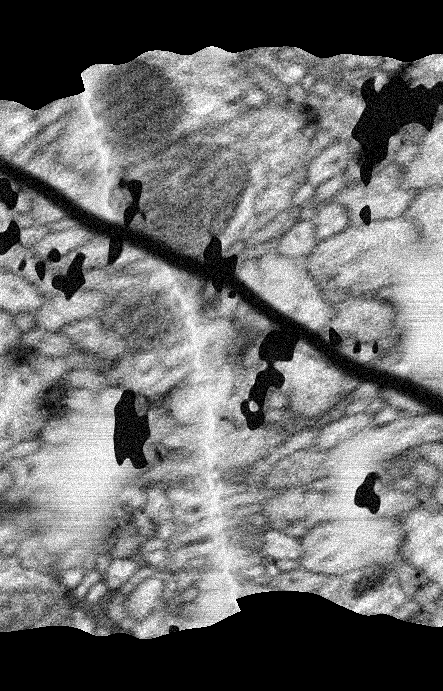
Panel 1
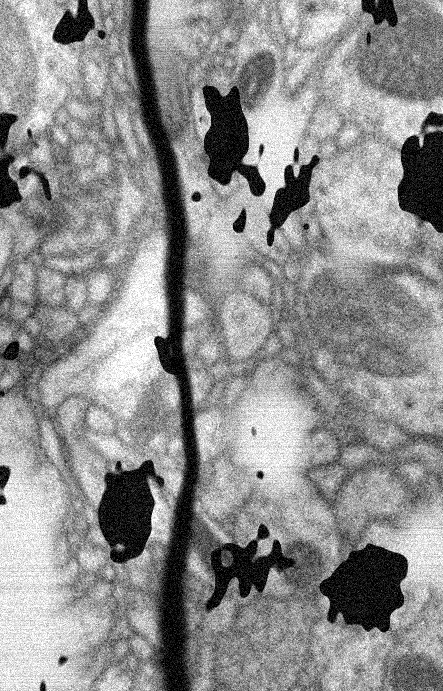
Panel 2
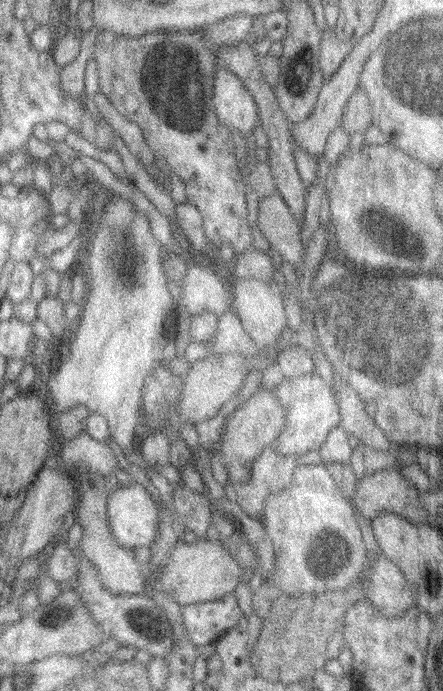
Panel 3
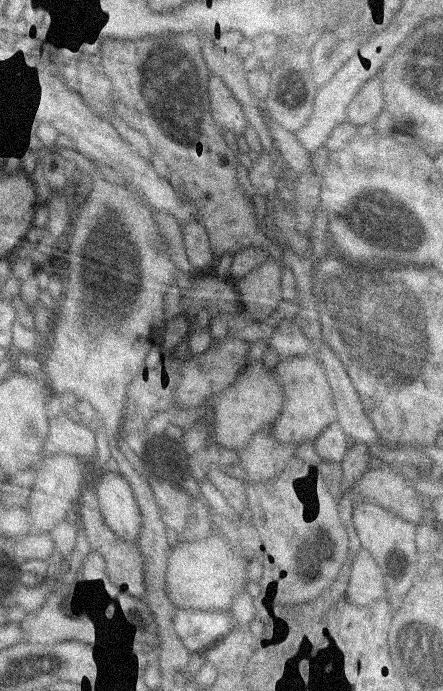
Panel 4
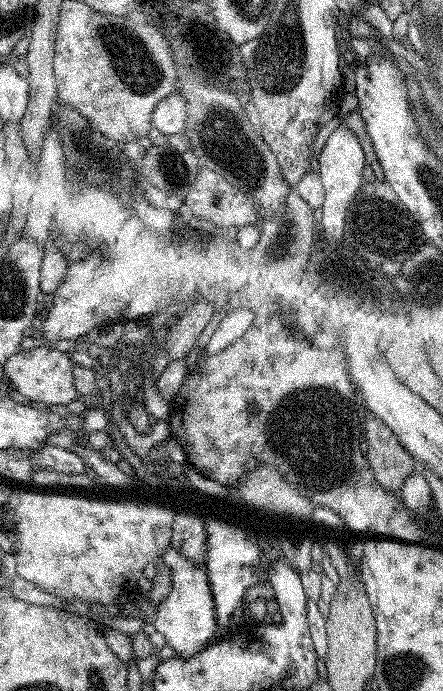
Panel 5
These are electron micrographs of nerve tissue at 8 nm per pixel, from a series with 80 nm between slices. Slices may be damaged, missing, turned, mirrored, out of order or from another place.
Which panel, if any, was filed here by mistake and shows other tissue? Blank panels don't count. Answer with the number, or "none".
5

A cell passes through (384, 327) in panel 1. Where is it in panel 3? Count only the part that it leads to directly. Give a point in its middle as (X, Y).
(269, 473)

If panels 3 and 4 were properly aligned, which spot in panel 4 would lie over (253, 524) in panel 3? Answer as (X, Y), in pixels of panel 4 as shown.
(245, 525)

